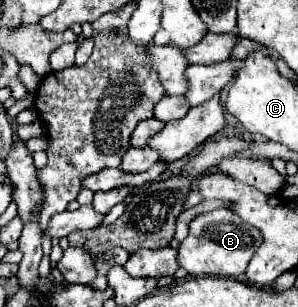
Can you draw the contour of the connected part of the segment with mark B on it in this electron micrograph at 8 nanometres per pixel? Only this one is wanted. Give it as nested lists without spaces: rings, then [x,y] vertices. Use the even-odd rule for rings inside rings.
[[[215,209],[203,215],[197,215],[191,221],[189,235],[187,239],[179,245],[179,265],[191,275],[191,277],[201,277],[201,275],[223,275],[223,277],[237,277],[245,273],[253,253],[261,245],[261,233],[235,217],[229,209]]]

